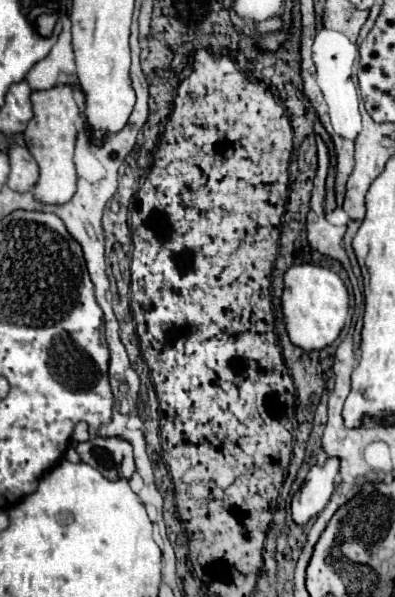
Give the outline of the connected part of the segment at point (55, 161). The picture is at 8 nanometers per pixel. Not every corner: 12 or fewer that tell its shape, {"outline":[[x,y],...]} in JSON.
{"outline":[[70,85],[34,91],[24,141],[40,165],[34,195],[76,193],[80,109]]}

